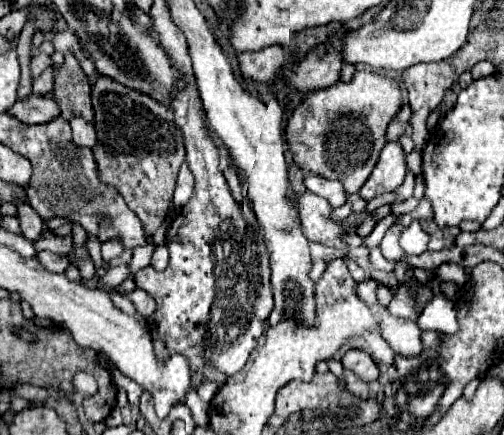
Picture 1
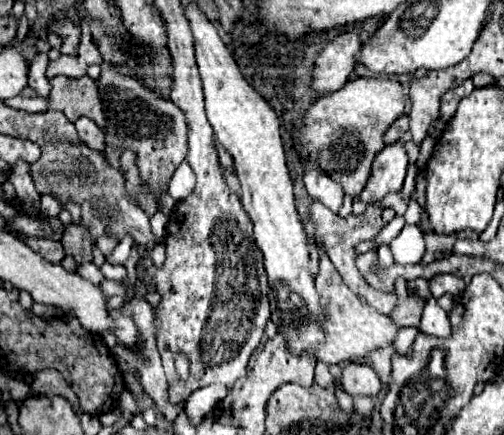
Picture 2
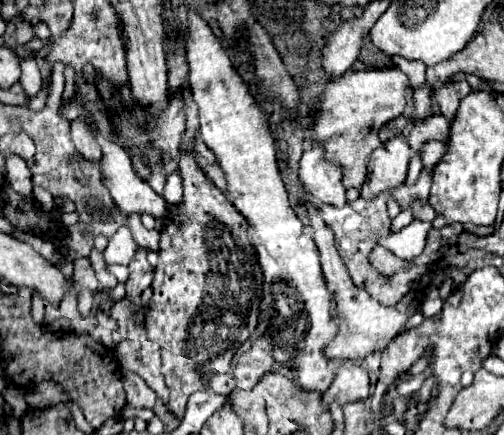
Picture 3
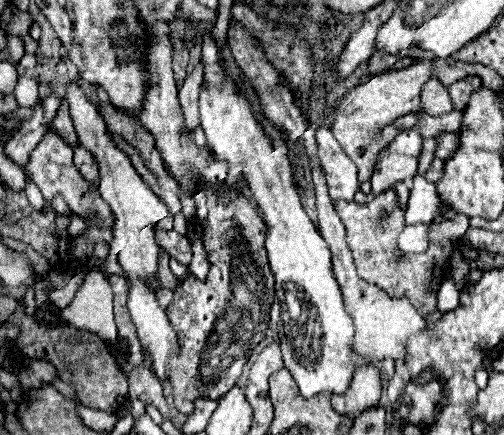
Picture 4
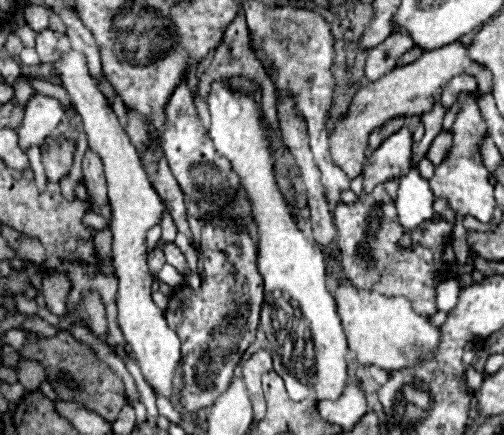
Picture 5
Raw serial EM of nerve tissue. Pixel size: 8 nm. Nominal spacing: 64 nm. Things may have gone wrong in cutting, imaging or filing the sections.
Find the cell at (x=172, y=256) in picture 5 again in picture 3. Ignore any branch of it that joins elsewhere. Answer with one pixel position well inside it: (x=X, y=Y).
(x=150, y=239)

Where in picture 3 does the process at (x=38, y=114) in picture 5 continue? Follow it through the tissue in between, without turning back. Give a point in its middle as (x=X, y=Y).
(x=21, y=145)

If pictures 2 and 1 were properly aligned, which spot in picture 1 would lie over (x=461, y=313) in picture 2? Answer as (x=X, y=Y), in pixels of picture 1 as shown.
(x=464, y=302)

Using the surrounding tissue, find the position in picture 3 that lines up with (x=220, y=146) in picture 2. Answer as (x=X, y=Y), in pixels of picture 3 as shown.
(x=209, y=149)

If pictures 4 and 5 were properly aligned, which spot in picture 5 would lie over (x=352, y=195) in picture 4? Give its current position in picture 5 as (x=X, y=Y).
(x=341, y=199)

